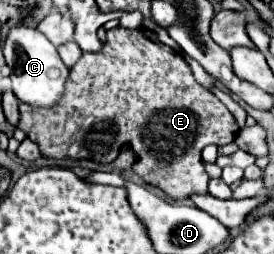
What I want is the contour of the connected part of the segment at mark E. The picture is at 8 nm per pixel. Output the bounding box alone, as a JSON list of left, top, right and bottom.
[16,27,239,199]

